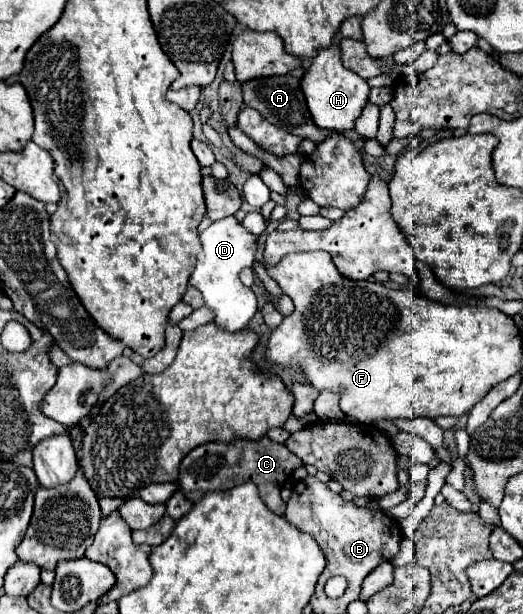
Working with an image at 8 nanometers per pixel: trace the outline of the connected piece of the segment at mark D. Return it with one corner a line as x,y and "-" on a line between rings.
229,216
229,218
217,220
209,228
205,228
199,234
199,240
201,240
203,252
195,264
193,274
209,274
209,282
201,280
201,282
193,282
193,286
201,290
205,306
215,314
213,322
219,328
223,328
225,332
239,332
249,324
249,320
257,312
257,298
255,298
253,290
243,286
239,280
239,272
245,266
253,266
253,262
255,262
257,238
251,232
247,232
235,220
235,216

